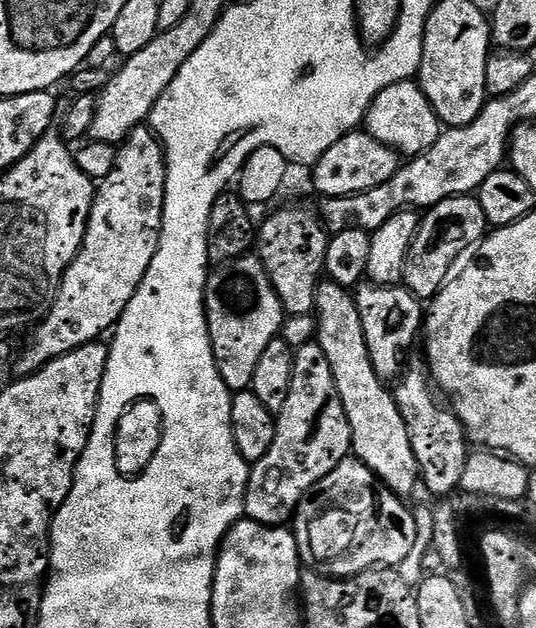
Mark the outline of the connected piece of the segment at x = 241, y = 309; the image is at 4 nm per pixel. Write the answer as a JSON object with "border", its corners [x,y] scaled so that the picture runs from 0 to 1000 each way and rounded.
{"border":[[[476,404],[442,408],[422,420],[403,422],[388,435],[382,447],[382,511],[405,588],[429,626],[470,619],[476,581],[491,557],[522,537],[532,505],[521,468],[491,417]]]}

